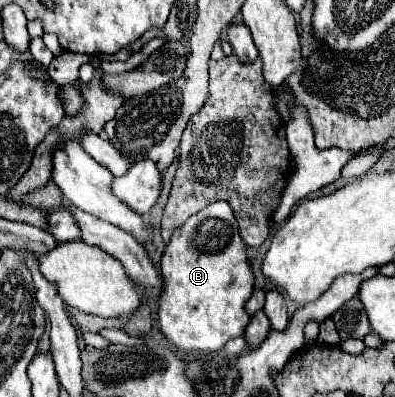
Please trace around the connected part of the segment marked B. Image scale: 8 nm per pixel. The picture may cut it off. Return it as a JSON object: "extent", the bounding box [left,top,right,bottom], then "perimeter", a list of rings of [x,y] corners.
{"extent":[158,202,254,352],"perimeter":[[[214,202],[196,212],[184,226],[176,228],[166,246],[162,260],[160,260],[160,274],[162,274],[162,294],[158,298],[158,322],[160,332],[166,336],[180,350],[192,352],[216,352],[228,340],[238,338],[244,334],[248,326],[248,314],[244,310],[246,300],[252,296],[254,276],[248,264],[246,246],[238,234],[238,222],[232,214],[228,202]]]}

